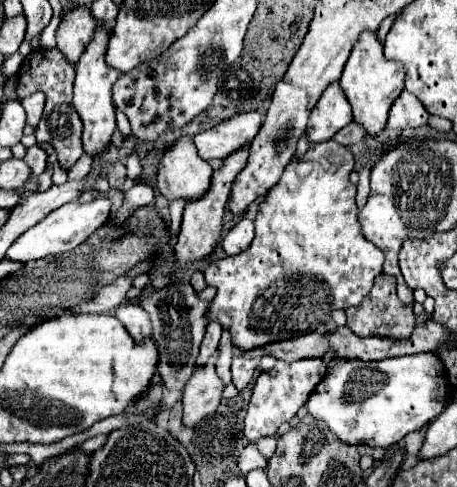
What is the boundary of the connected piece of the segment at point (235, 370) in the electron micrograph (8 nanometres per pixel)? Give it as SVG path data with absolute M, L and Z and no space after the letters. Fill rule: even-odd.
M236 357L232 361L232 383L236 385L236 389L244 389L248 387L248 383L252 381L252 375L254 375L254 367L256 363L252 363L250 359L242 359L242 357Z

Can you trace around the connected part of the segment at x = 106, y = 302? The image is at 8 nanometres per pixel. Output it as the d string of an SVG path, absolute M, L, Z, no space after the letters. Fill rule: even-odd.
M122 275L122 277L114 279L110 285L102 287L94 299L72 307L70 313L112 313L114 309L118 309L124 303L126 291L130 287L132 287L132 279Z

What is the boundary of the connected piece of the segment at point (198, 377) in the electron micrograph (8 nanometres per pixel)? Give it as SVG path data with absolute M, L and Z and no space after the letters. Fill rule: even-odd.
M214 353L204 365L196 367L190 381L184 385L182 391L182 405L184 405L184 425L194 427L200 419L212 415L222 399L222 381L216 375L216 359Z

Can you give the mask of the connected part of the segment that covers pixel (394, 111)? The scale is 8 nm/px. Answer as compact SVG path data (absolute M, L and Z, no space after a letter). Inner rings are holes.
M402 91L389 111L386 127L389 129L416 129L428 123L428 113L424 105L408 91Z

